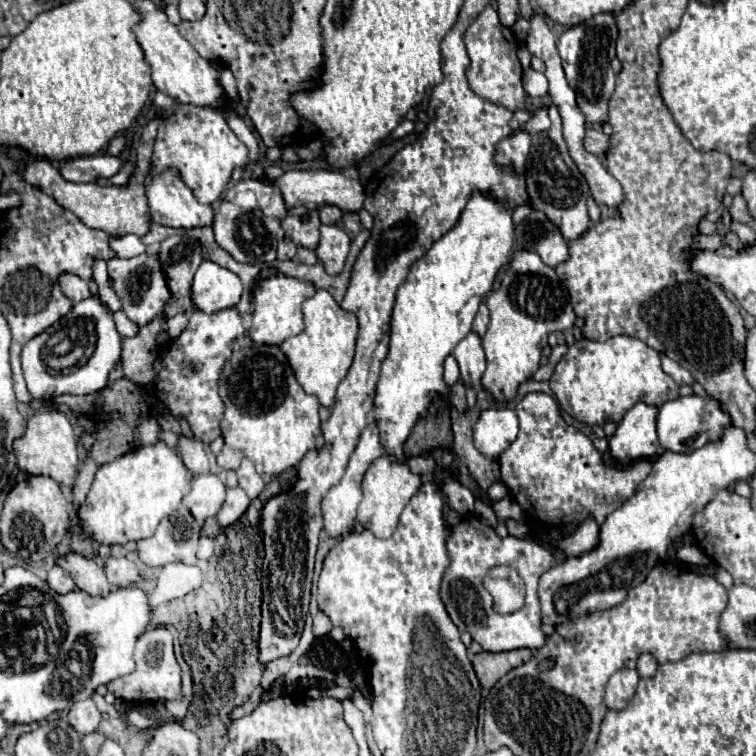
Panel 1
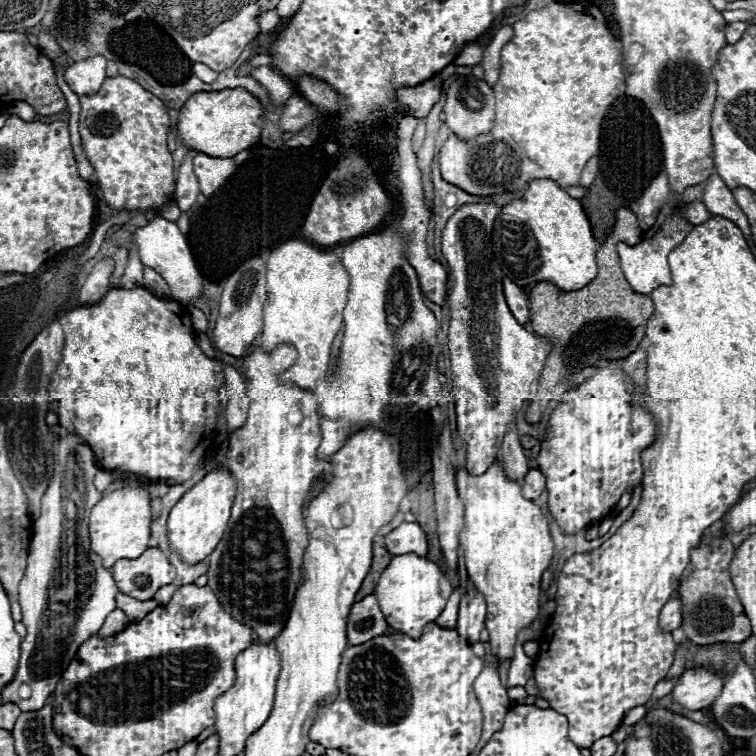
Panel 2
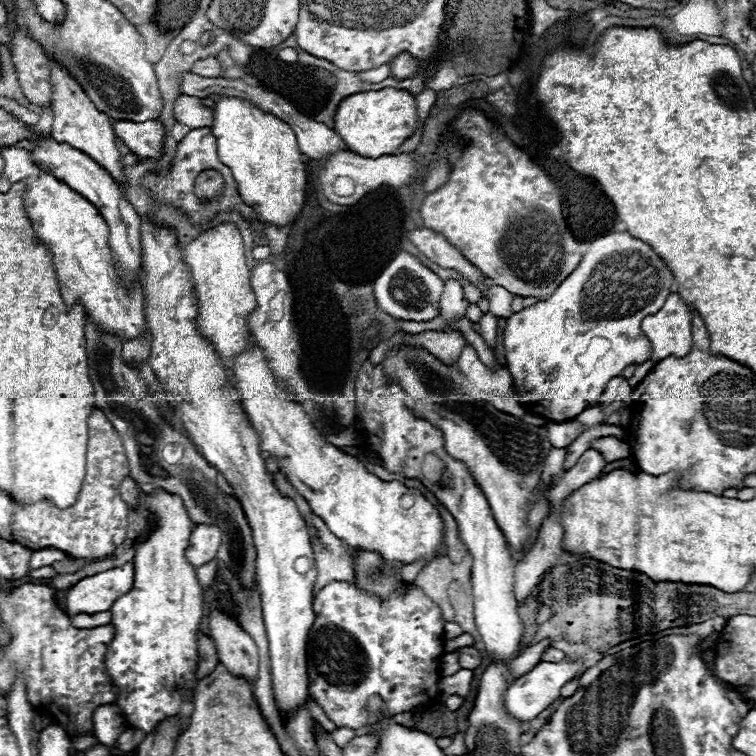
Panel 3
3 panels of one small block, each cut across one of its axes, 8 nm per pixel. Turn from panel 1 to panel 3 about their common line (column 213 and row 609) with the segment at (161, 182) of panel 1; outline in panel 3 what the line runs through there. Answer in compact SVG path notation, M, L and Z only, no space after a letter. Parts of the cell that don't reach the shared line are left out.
M214 608L208 614L208 636L214 640L220 662L236 676L256 680L258 650L246 630L228 614Z

